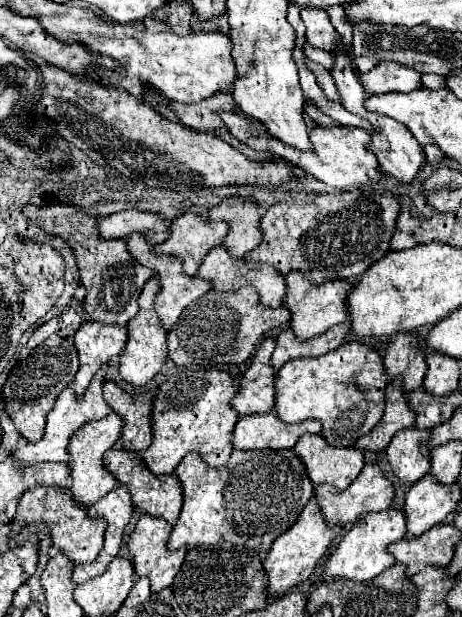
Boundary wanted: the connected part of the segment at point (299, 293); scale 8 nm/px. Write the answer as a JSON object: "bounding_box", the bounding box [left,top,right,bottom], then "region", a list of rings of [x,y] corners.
{"bounding_box":[284,271,352,339],"region":[[[292,271],[286,275],[288,281],[288,293],[284,297],[284,307],[288,307],[292,311],[292,321],[290,327],[294,329],[298,339],[310,339],[316,337],[324,331],[328,331],[330,327],[348,321],[348,293],[352,291],[352,283],[348,281],[326,281],[322,285],[312,285],[304,273],[300,271]]]}

